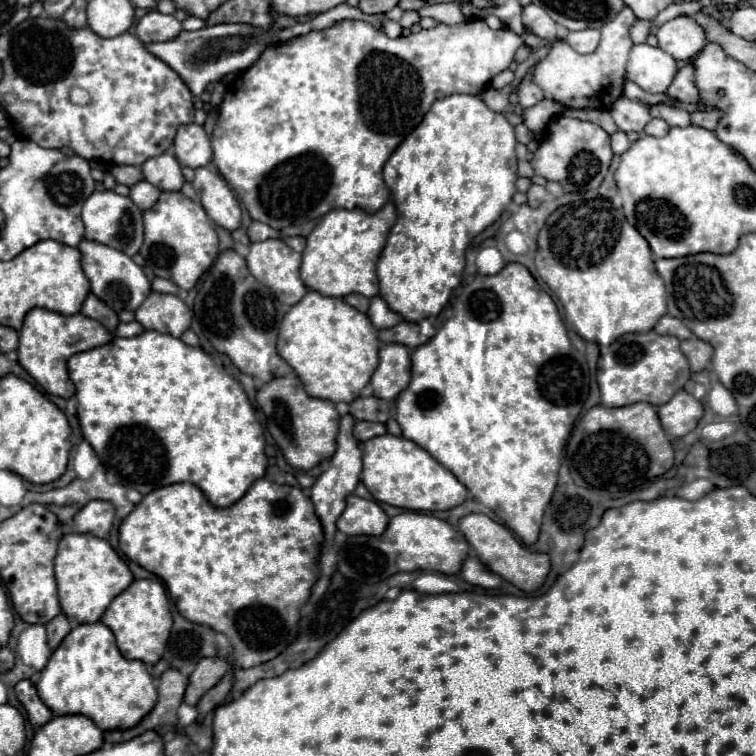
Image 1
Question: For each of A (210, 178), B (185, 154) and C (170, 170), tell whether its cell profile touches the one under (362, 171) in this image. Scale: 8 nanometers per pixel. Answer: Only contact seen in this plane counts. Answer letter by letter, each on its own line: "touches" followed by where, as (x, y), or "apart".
A: touches (228, 185)
B: touches (211, 148)
C: apart

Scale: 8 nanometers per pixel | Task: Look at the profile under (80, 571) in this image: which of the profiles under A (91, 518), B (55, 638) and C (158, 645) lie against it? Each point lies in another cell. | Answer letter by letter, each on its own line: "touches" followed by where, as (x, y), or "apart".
A: touches (89, 532)
B: touches (67, 616)
C: touches (115, 596)

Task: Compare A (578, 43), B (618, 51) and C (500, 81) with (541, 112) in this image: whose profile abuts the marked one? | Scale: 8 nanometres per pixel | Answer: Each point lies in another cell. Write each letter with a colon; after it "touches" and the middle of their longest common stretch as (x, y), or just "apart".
A: apart
B: touches (556, 101)
C: apart

